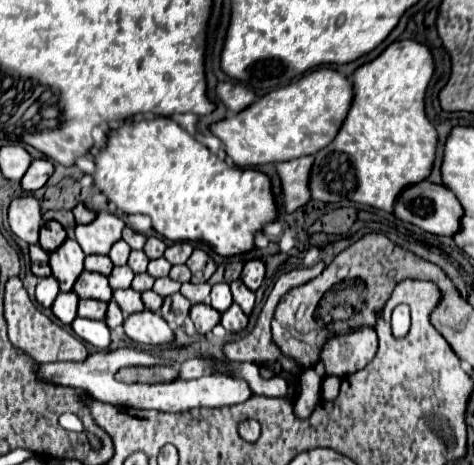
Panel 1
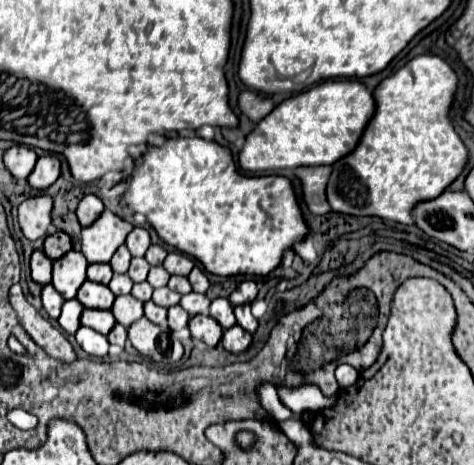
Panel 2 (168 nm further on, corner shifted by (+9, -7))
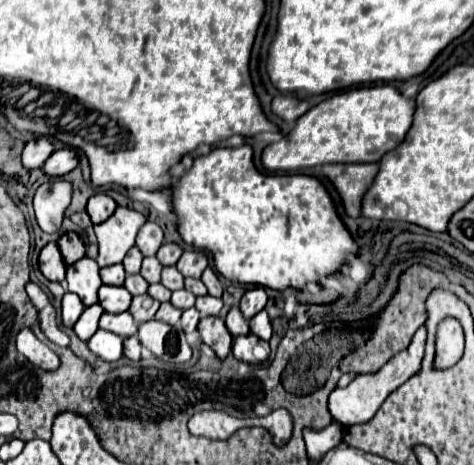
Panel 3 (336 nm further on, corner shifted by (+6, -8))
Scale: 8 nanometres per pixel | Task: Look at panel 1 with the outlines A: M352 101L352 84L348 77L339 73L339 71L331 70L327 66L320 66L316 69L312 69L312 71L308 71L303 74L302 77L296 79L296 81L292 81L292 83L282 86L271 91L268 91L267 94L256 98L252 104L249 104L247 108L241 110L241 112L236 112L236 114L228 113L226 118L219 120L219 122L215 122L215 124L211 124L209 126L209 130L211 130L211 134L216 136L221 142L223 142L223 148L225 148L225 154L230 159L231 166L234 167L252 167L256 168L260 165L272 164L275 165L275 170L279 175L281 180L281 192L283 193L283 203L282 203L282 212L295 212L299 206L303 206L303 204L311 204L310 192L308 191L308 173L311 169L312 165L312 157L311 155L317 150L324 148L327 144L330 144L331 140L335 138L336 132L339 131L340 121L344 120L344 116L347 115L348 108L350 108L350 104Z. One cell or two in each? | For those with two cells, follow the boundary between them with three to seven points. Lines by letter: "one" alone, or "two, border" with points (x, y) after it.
A: two, border (310, 156), (307, 154), (294, 157), (280, 161), (275, 165)

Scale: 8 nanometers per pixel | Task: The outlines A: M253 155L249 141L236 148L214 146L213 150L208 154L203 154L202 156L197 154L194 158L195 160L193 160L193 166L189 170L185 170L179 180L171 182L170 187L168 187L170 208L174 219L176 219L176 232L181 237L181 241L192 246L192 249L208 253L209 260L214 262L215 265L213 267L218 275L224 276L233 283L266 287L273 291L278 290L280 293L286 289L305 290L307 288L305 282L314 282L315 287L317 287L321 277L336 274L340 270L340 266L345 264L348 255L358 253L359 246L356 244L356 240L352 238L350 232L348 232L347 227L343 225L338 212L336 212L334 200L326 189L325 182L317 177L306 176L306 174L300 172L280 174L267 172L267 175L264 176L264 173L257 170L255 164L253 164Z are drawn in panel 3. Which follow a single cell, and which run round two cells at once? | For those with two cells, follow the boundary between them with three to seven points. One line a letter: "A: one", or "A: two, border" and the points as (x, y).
A: one

